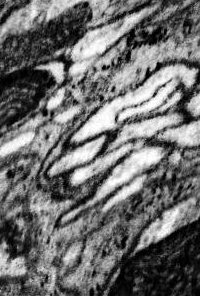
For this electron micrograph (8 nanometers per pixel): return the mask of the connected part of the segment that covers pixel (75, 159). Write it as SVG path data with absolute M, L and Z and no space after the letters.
M99 135L99 137L93 137L93 139L77 145L77 147L67 147L65 153L47 169L47 179L61 177L61 175L73 171L75 167L91 163L101 153L105 141L107 141L107 135Z

